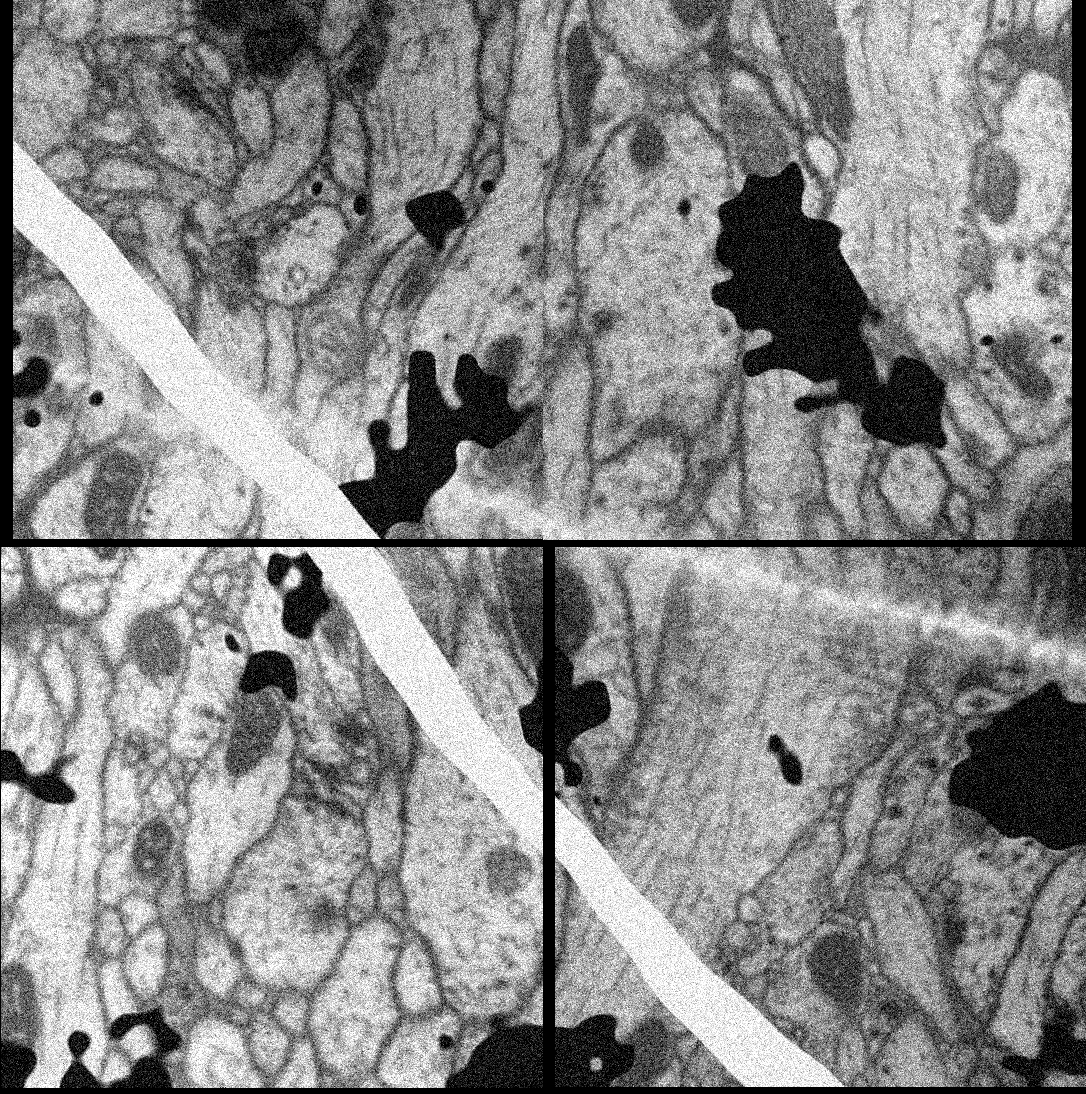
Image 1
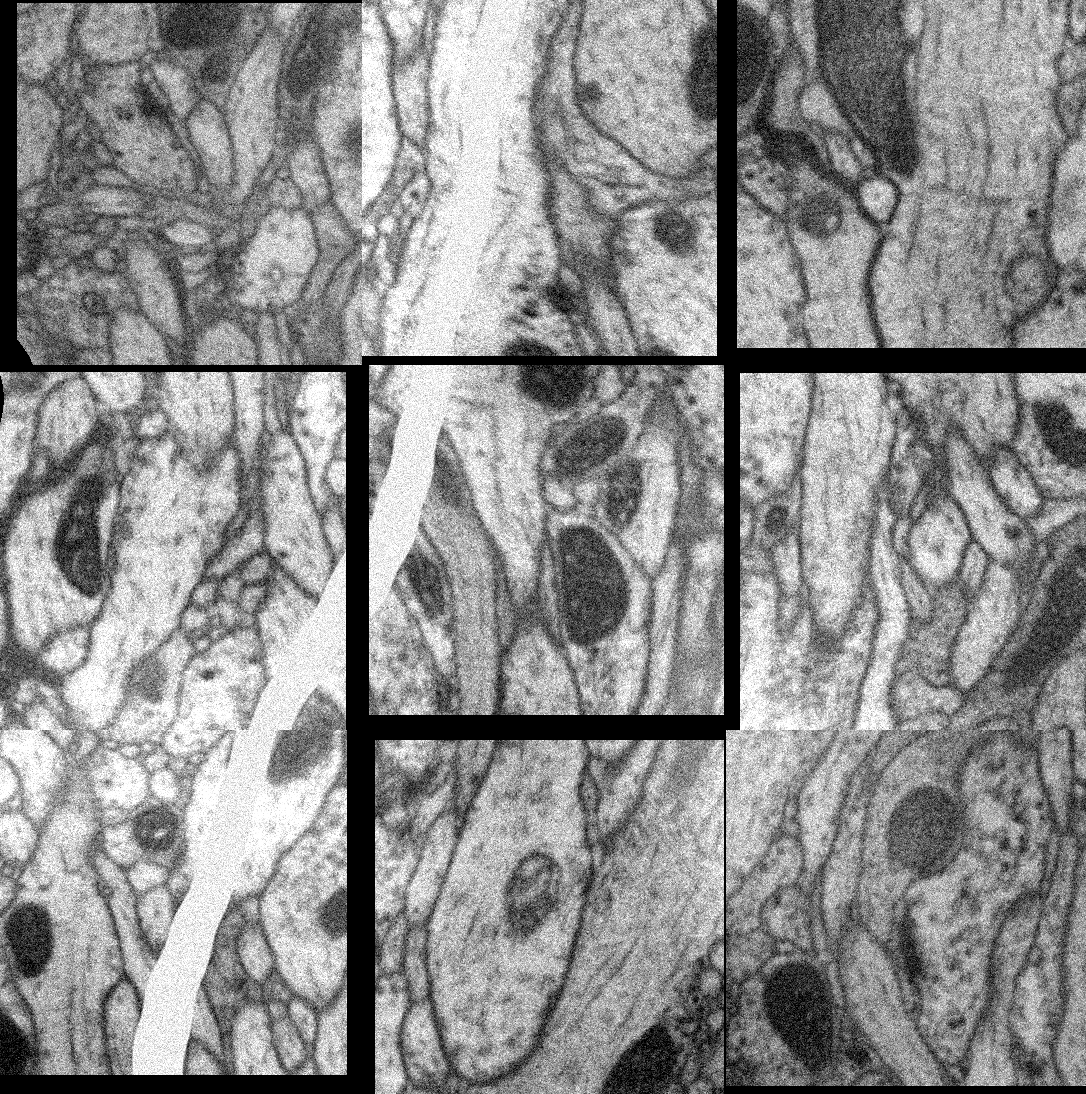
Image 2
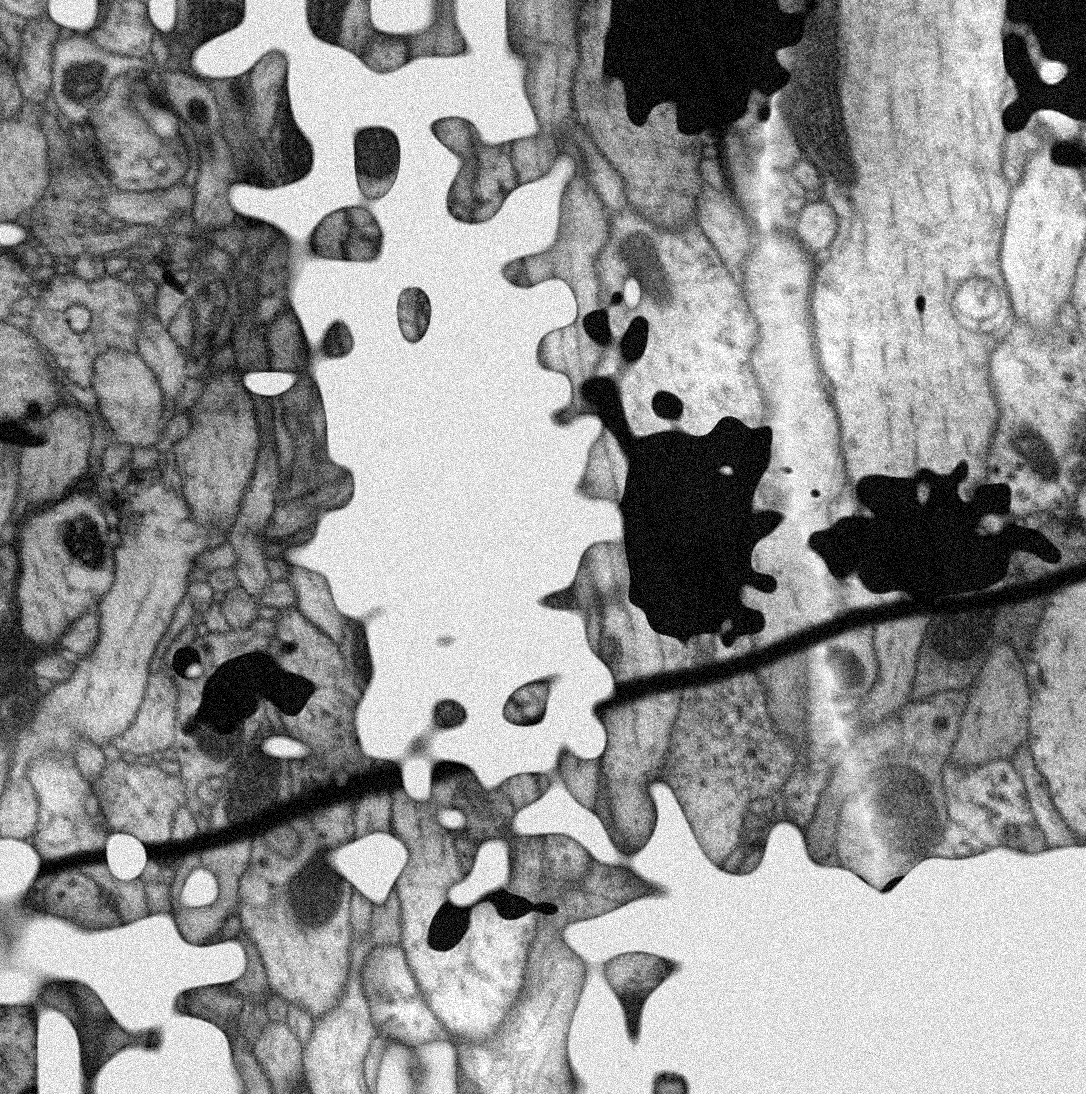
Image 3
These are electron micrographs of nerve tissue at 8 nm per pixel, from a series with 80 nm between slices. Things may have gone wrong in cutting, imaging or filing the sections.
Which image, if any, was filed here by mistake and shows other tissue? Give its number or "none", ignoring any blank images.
none

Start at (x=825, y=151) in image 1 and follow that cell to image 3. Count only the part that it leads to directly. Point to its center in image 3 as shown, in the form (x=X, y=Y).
(x=817, y=225)

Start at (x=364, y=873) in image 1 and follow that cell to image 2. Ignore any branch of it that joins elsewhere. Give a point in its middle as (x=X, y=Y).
(x=391, y=960)

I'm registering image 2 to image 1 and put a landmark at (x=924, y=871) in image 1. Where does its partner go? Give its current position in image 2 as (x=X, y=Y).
(x=878, y=904)

